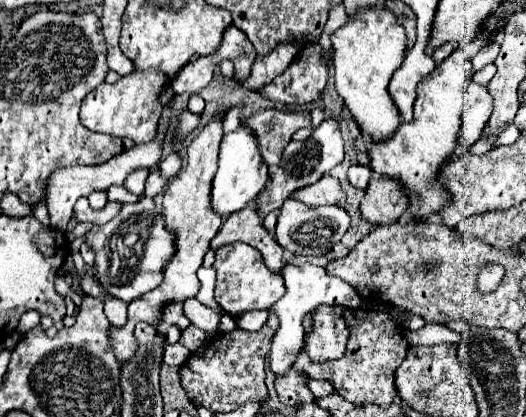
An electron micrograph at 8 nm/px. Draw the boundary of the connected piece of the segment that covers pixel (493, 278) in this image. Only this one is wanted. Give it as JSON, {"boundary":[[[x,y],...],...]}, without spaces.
{"boundary":[[[486,265],[476,277],[476,295],[486,295],[498,289],[498,285],[502,283],[502,277],[504,277],[502,265]]]}

